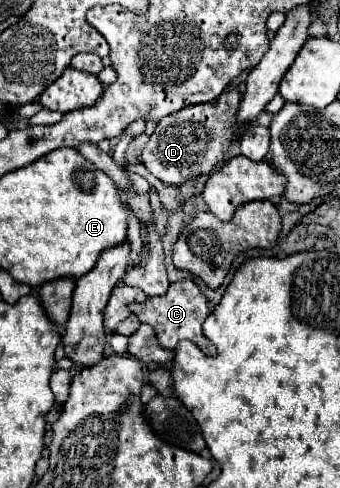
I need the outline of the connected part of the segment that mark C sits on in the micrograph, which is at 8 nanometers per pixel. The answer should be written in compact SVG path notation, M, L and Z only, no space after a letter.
M184 278L184 280L180 280L180 282L174 282L174 284L170 284L170 288L168 288L166 294L148 298L148 300L142 302L142 304L132 302L132 304L130 304L130 310L138 316L140 322L150 324L150 326L156 330L156 336L158 336L158 342L160 342L162 348L174 350L180 340L190 340L190 342L194 342L204 354L216 354L216 346L214 346L212 342L208 342L206 336L202 334L202 324L204 324L204 320L208 318L210 310L208 310L208 300L206 300L206 296L204 296L202 290L194 284L194 280Z

